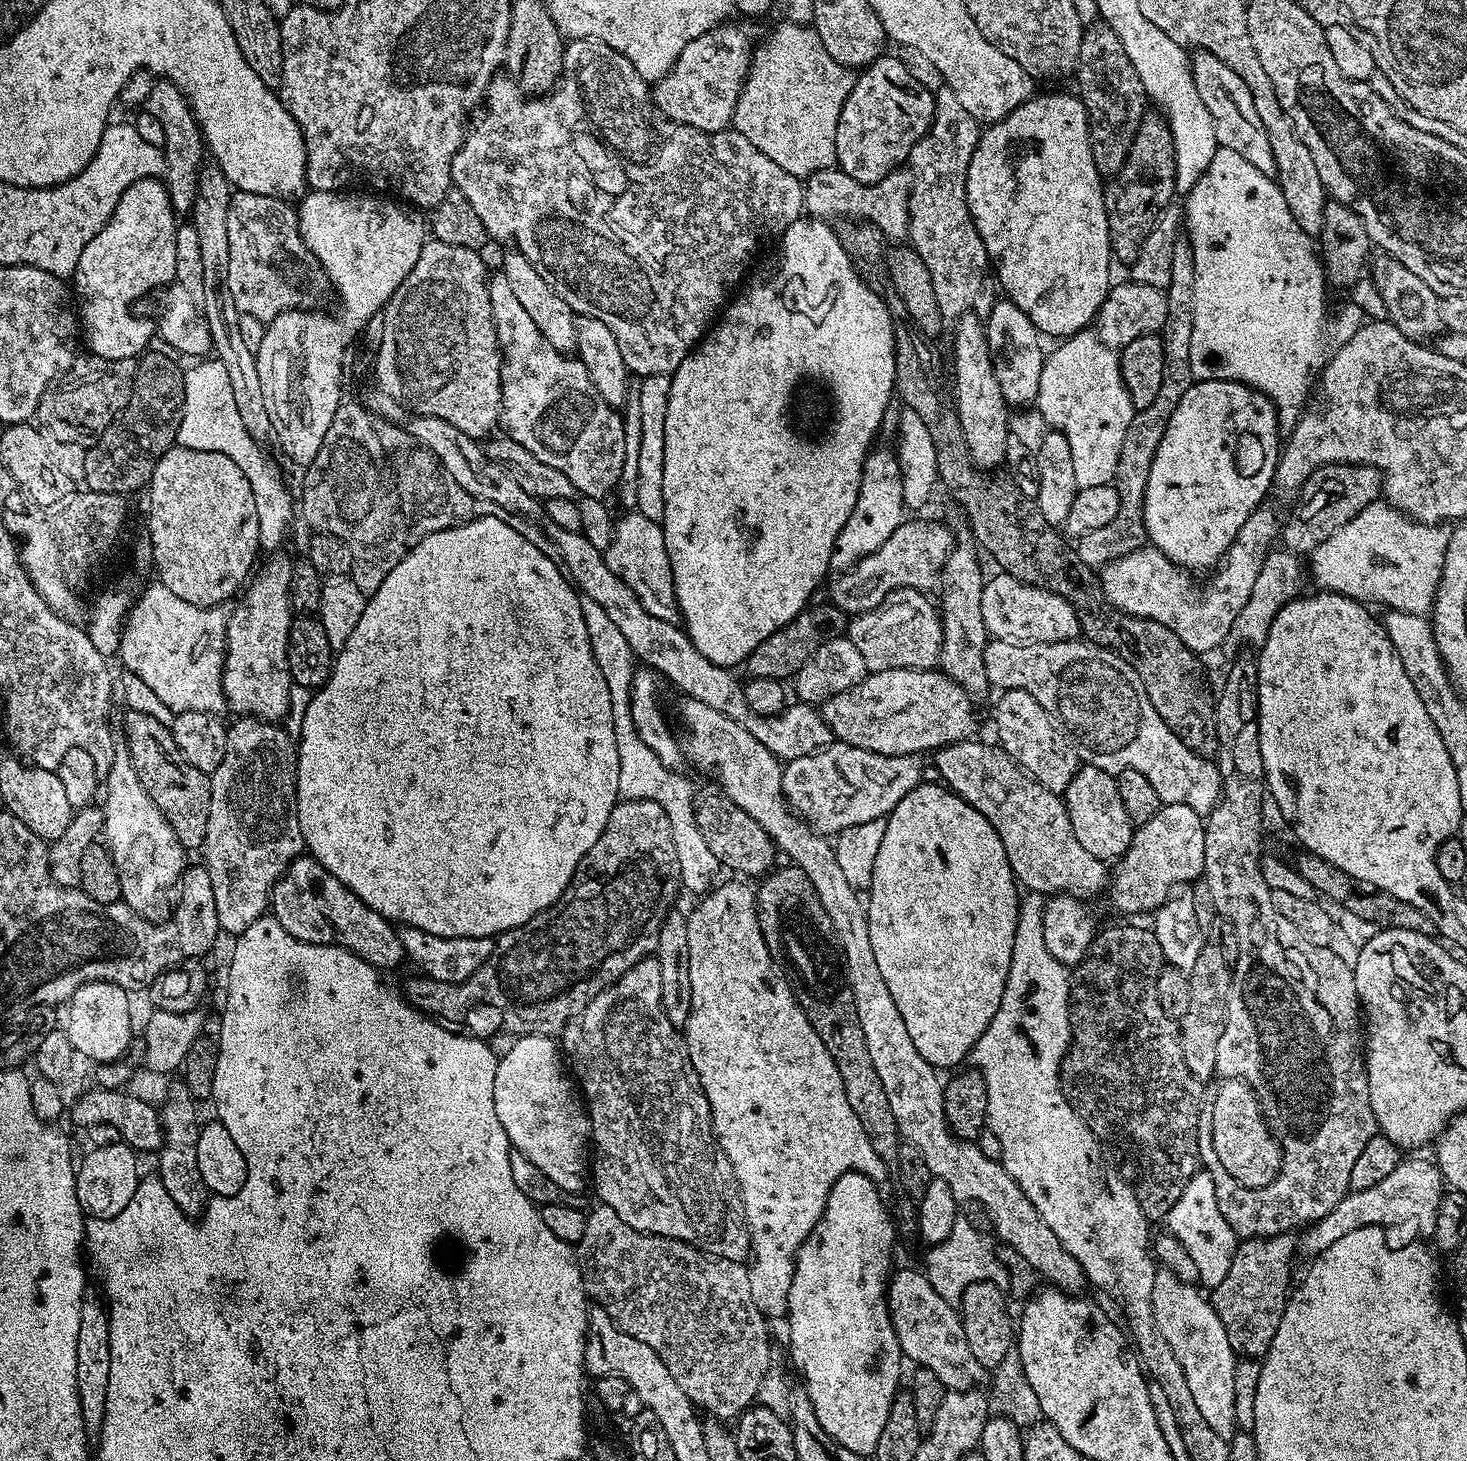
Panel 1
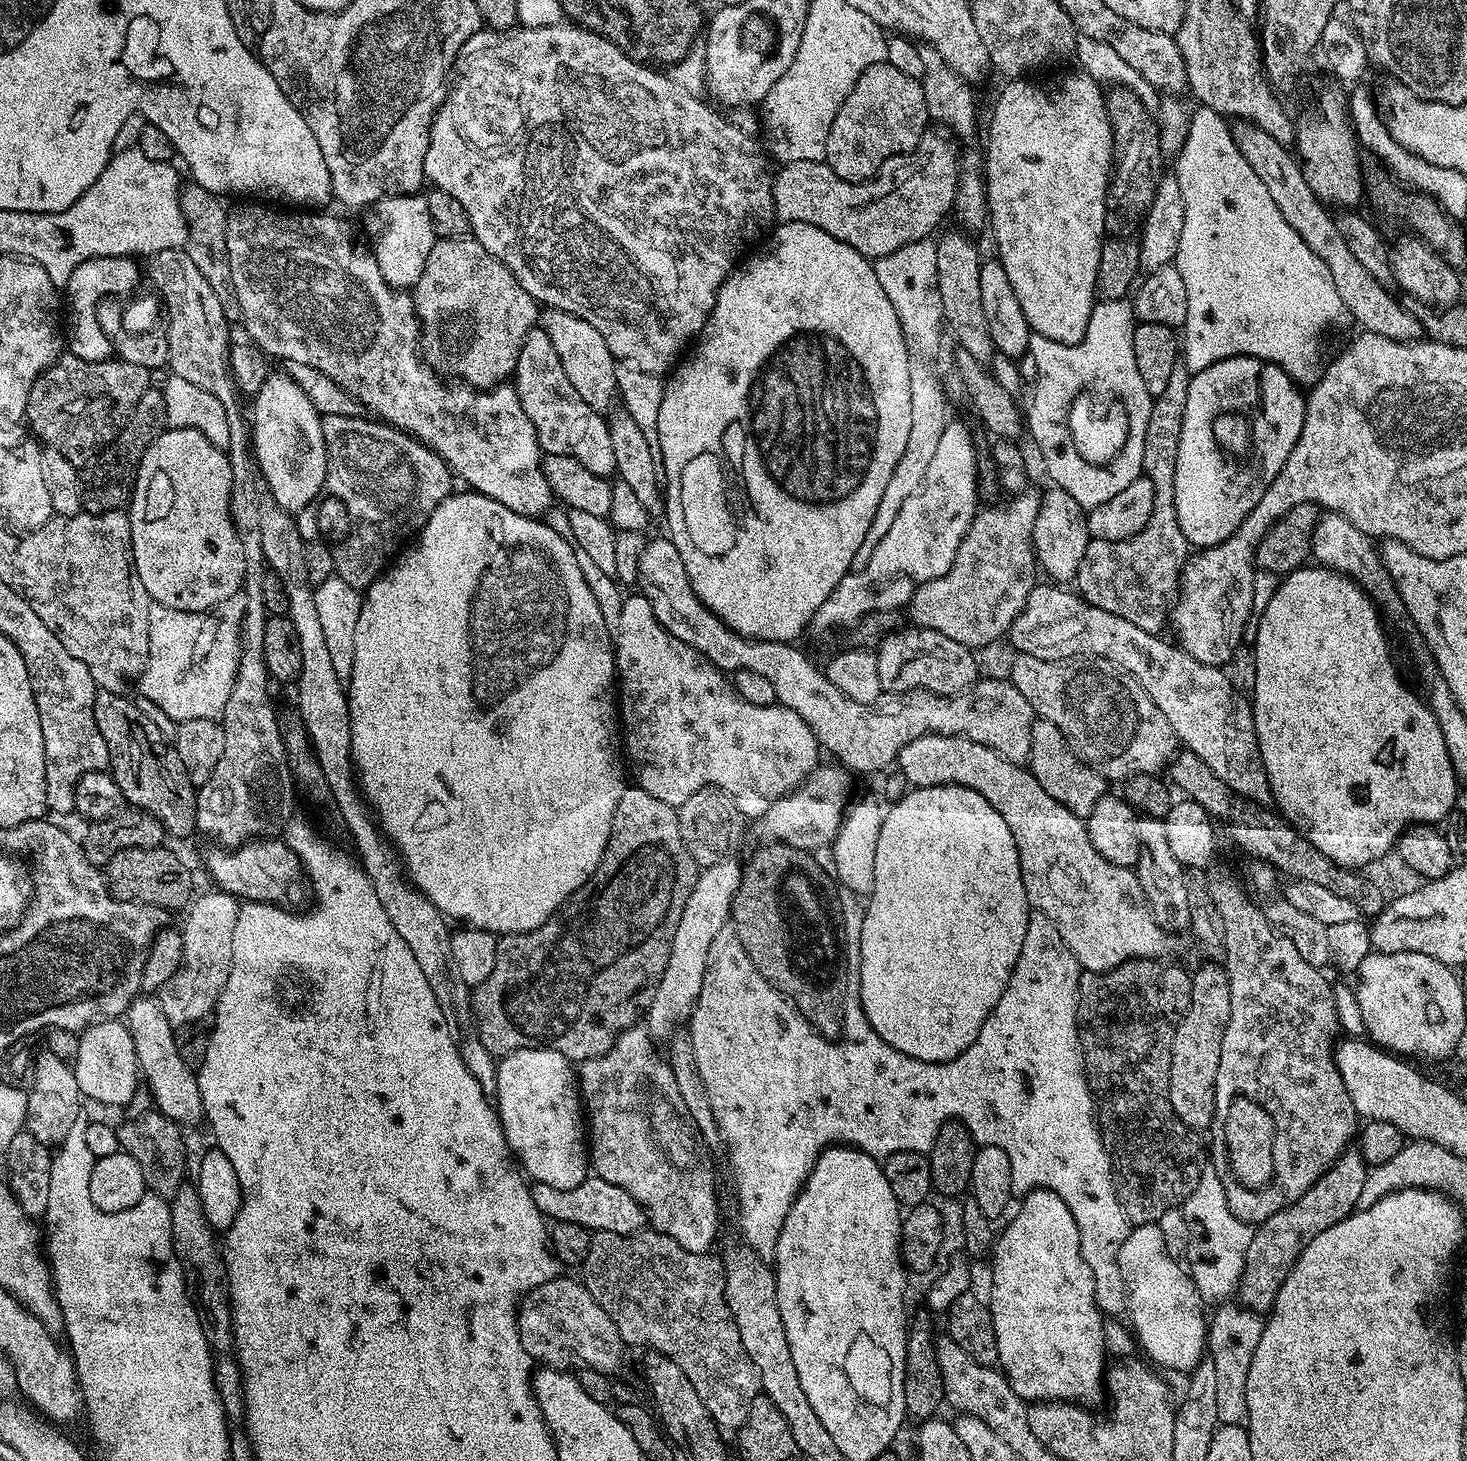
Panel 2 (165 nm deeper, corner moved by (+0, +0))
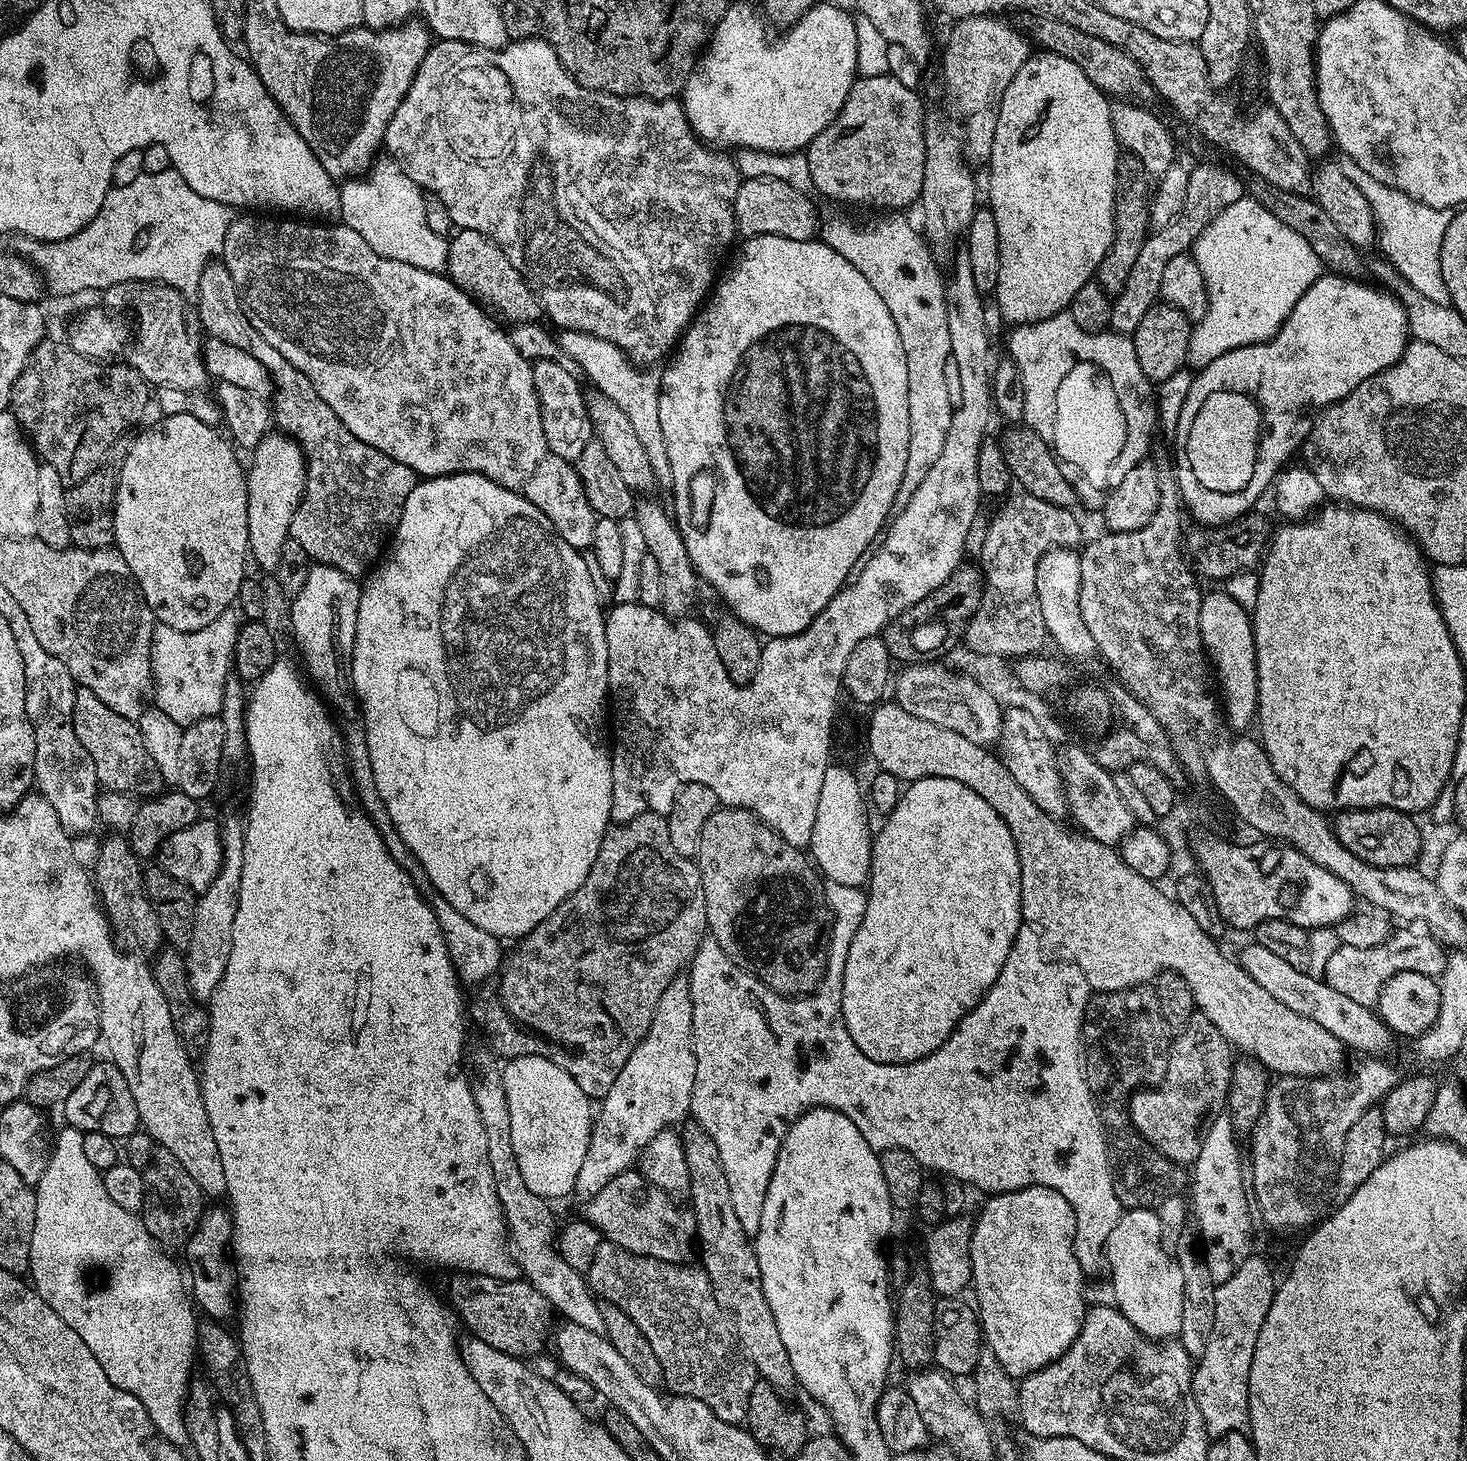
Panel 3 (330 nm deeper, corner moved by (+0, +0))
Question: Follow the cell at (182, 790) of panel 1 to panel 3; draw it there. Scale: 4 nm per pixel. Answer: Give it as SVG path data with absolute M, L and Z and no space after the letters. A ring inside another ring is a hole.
M77 687L74 698L74 734L78 734L78 742L86 746L86 754L94 758L94 770L98 774L98 782L101 789L110 792L129 792L137 798L152 798L161 791L162 781L150 754L146 754L146 746L142 742L142 734L137 721L122 718L122 714L114 714L106 702L102 702L90 690Z

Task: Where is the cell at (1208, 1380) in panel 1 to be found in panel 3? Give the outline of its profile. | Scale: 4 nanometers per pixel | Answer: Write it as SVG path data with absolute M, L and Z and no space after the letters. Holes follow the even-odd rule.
M1129 1208L1121 1211L1118 1218L1118 1226L1110 1230L1110 1242L1106 1249L1106 1268L1112 1272L1112 1292L1116 1295L1115 1307L1119 1308L1125 1316L1150 1340L1163 1342L1179 1337L1182 1326L1182 1298L1184 1287L1182 1286L1182 1270L1175 1262L1173 1253L1167 1252L1164 1235L1162 1234L1162 1222L1158 1222L1158 1214L1151 1208Z

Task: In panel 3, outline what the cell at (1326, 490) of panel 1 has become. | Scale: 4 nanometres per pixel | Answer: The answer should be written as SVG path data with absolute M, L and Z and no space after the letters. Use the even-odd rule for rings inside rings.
M1253 510L1247 516L1239 516L1230 524L1222 524L1219 526L1196 526L1187 533L1186 536L1186 552L1190 557L1190 563L1197 573L1205 581L1220 580L1227 582L1232 576L1238 575L1240 572L1251 572L1261 563L1262 557L1265 555L1266 549L1271 541L1274 531L1274 524L1271 524L1264 516L1259 516L1259 511Z

